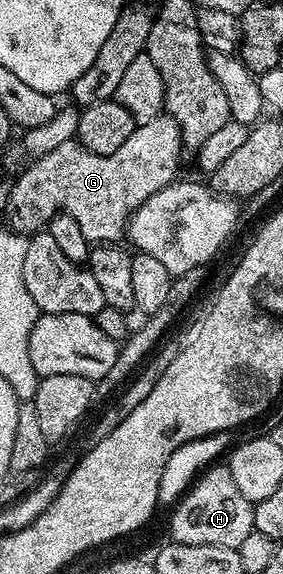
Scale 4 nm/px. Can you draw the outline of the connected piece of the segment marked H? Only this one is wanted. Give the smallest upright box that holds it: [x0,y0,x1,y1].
[169,465,254,548]

